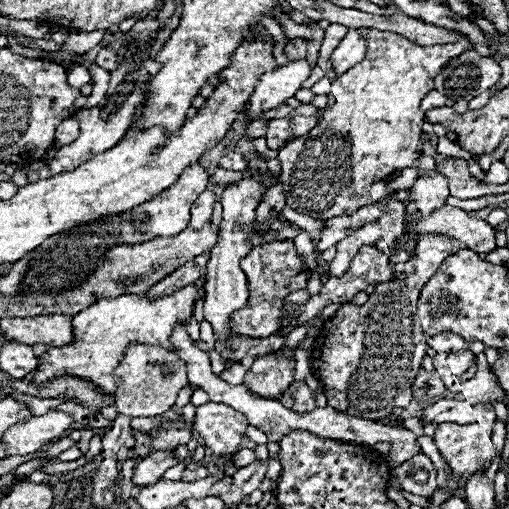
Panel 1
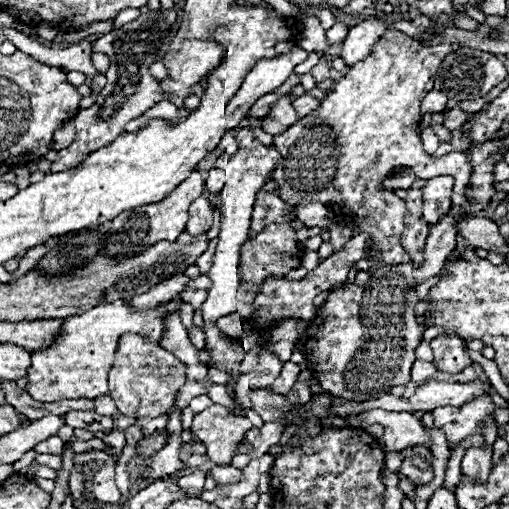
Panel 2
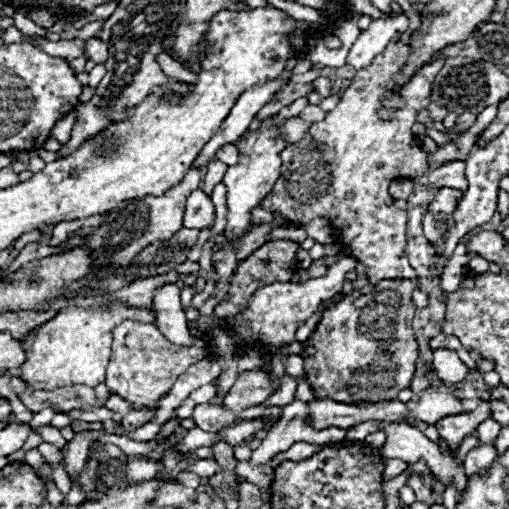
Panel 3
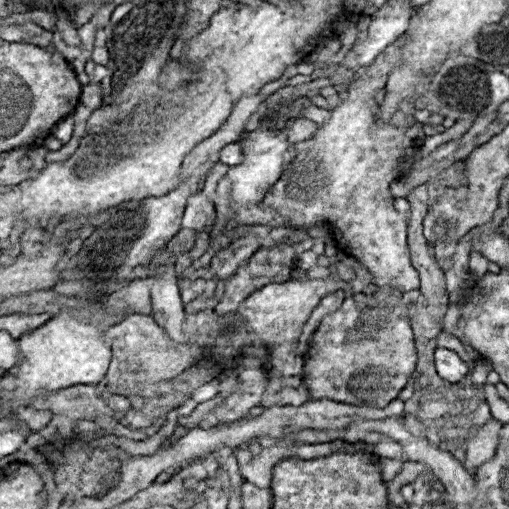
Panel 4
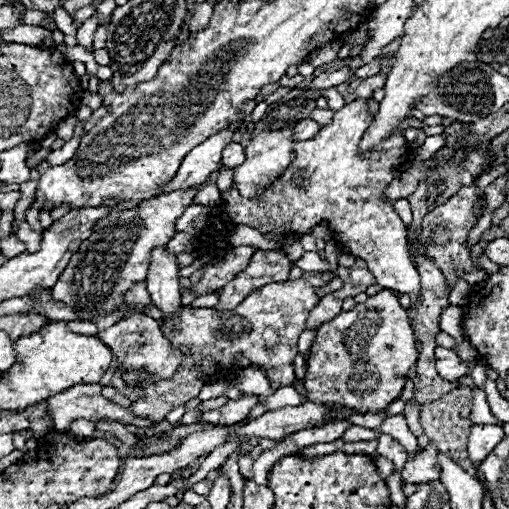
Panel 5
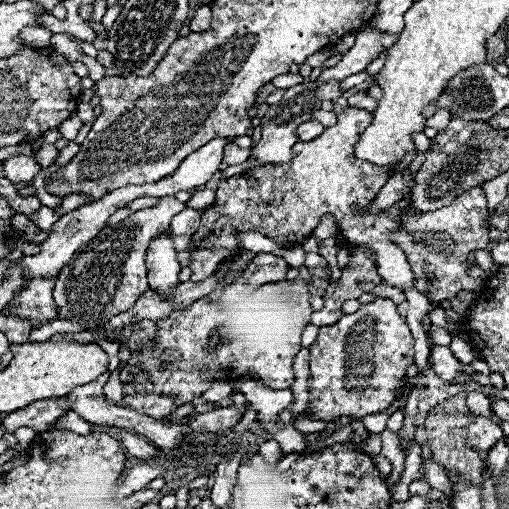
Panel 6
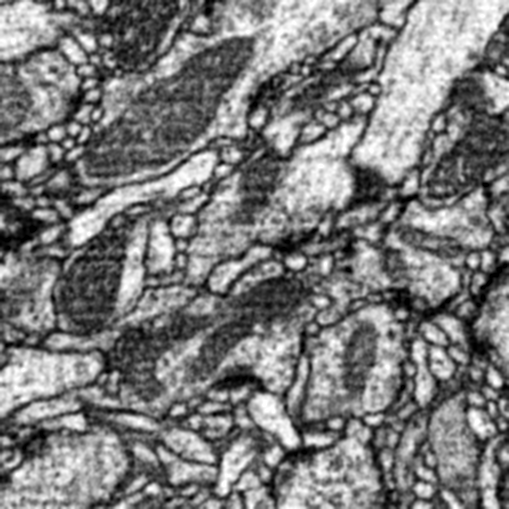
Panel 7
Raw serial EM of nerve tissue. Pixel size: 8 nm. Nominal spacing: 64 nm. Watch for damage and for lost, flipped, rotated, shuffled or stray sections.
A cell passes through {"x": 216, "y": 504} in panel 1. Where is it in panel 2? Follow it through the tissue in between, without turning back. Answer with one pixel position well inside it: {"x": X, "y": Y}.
{"x": 193, "y": 507}

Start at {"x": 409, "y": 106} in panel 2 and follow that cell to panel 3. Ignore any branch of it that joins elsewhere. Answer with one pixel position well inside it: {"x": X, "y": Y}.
{"x": 341, "y": 171}

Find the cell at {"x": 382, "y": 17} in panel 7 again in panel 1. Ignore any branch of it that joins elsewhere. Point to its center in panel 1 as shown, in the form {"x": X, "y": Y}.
{"x": 351, "y": 51}

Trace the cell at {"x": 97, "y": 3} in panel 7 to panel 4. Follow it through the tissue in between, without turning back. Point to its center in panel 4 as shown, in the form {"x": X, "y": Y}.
{"x": 88, "y": 36}

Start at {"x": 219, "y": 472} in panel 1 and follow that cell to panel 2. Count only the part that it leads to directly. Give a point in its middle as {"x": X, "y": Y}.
{"x": 154, "y": 500}

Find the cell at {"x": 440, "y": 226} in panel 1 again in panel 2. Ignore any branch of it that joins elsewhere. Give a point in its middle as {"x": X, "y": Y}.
{"x": 481, "y": 232}

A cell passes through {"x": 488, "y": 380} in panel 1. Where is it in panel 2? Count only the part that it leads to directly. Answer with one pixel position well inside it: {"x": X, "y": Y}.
{"x": 436, "y": 394}

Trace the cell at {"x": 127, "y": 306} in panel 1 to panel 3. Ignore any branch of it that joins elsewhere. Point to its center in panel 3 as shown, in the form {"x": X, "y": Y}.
{"x": 74, "y": 349}

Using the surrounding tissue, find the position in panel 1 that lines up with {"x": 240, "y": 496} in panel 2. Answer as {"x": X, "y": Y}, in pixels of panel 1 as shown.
{"x": 242, "y": 494}

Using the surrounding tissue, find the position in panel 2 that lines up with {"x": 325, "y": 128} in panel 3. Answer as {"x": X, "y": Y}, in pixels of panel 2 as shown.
{"x": 324, "y": 118}

